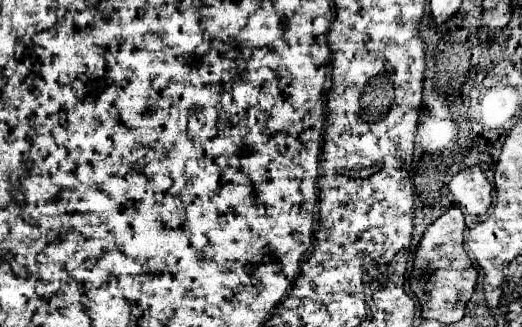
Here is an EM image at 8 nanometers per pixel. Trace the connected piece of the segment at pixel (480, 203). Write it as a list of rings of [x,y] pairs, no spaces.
[[[469,166],[455,174],[449,182],[449,190],[469,214],[481,216],[491,206],[491,184],[479,166]]]

